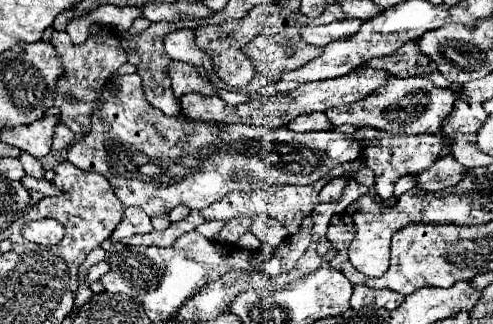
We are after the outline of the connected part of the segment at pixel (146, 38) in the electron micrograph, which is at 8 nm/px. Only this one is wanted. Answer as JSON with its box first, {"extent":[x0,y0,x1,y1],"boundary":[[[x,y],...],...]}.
{"extent":[135,20,193,116],"boundary":[[[179,20],[179,22],[153,22],[143,34],[139,34],[135,38],[137,42],[137,54],[141,56],[141,64],[137,66],[139,68],[139,76],[143,80],[143,94],[147,98],[149,104],[153,104],[155,108],[159,108],[167,116],[175,116],[181,106],[177,104],[177,98],[173,96],[173,90],[171,90],[171,80],[169,80],[169,64],[171,64],[171,58],[165,56],[165,50],[163,50],[163,44],[161,40],[173,32],[173,30],[179,30],[179,28],[185,28],[185,26],[193,26],[193,20]]]}

